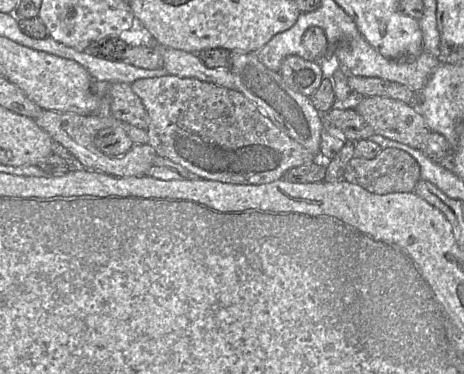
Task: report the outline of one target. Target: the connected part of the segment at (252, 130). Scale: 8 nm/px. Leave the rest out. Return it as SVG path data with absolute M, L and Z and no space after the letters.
M169 74L138 79L130 85L150 119L147 128L148 145L155 149L159 157L179 164L200 178L240 185L265 184L282 179L291 168L319 160L319 155L312 154L282 132L237 90Z

